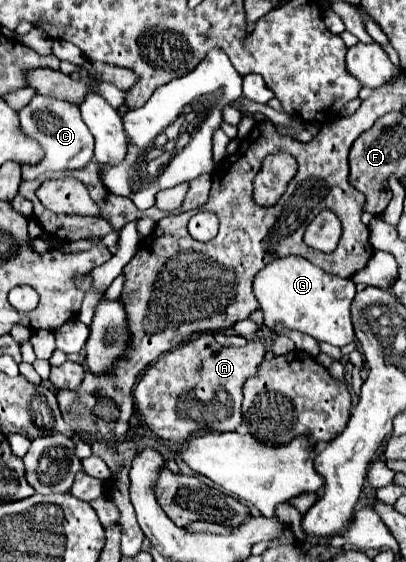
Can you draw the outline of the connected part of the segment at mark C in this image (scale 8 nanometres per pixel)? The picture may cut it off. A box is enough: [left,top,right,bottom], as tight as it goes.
[18,95,94,180]

